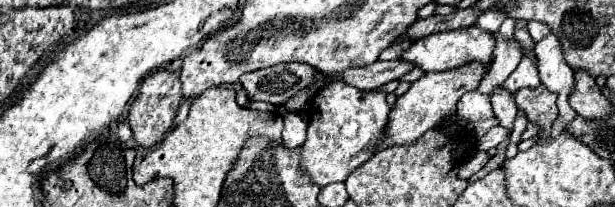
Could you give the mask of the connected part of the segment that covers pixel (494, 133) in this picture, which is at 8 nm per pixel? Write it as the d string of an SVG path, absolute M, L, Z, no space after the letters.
M492 127L483 137L478 139L477 149L480 151L487 151L489 148L497 148L497 146L504 140L509 139L511 133L501 127Z

